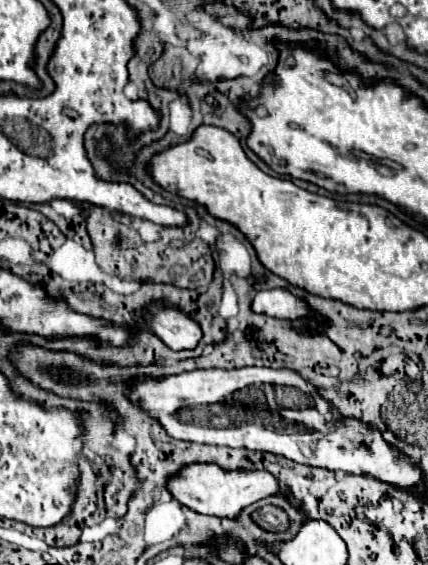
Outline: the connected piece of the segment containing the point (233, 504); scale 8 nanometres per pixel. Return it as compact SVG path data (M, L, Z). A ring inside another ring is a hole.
M187 464L185 468L181 468L181 476L169 476L165 488L179 504L199 514L233 518L247 504L275 494L279 490L279 484L269 472L225 472L225 468L217 468L217 464Z

